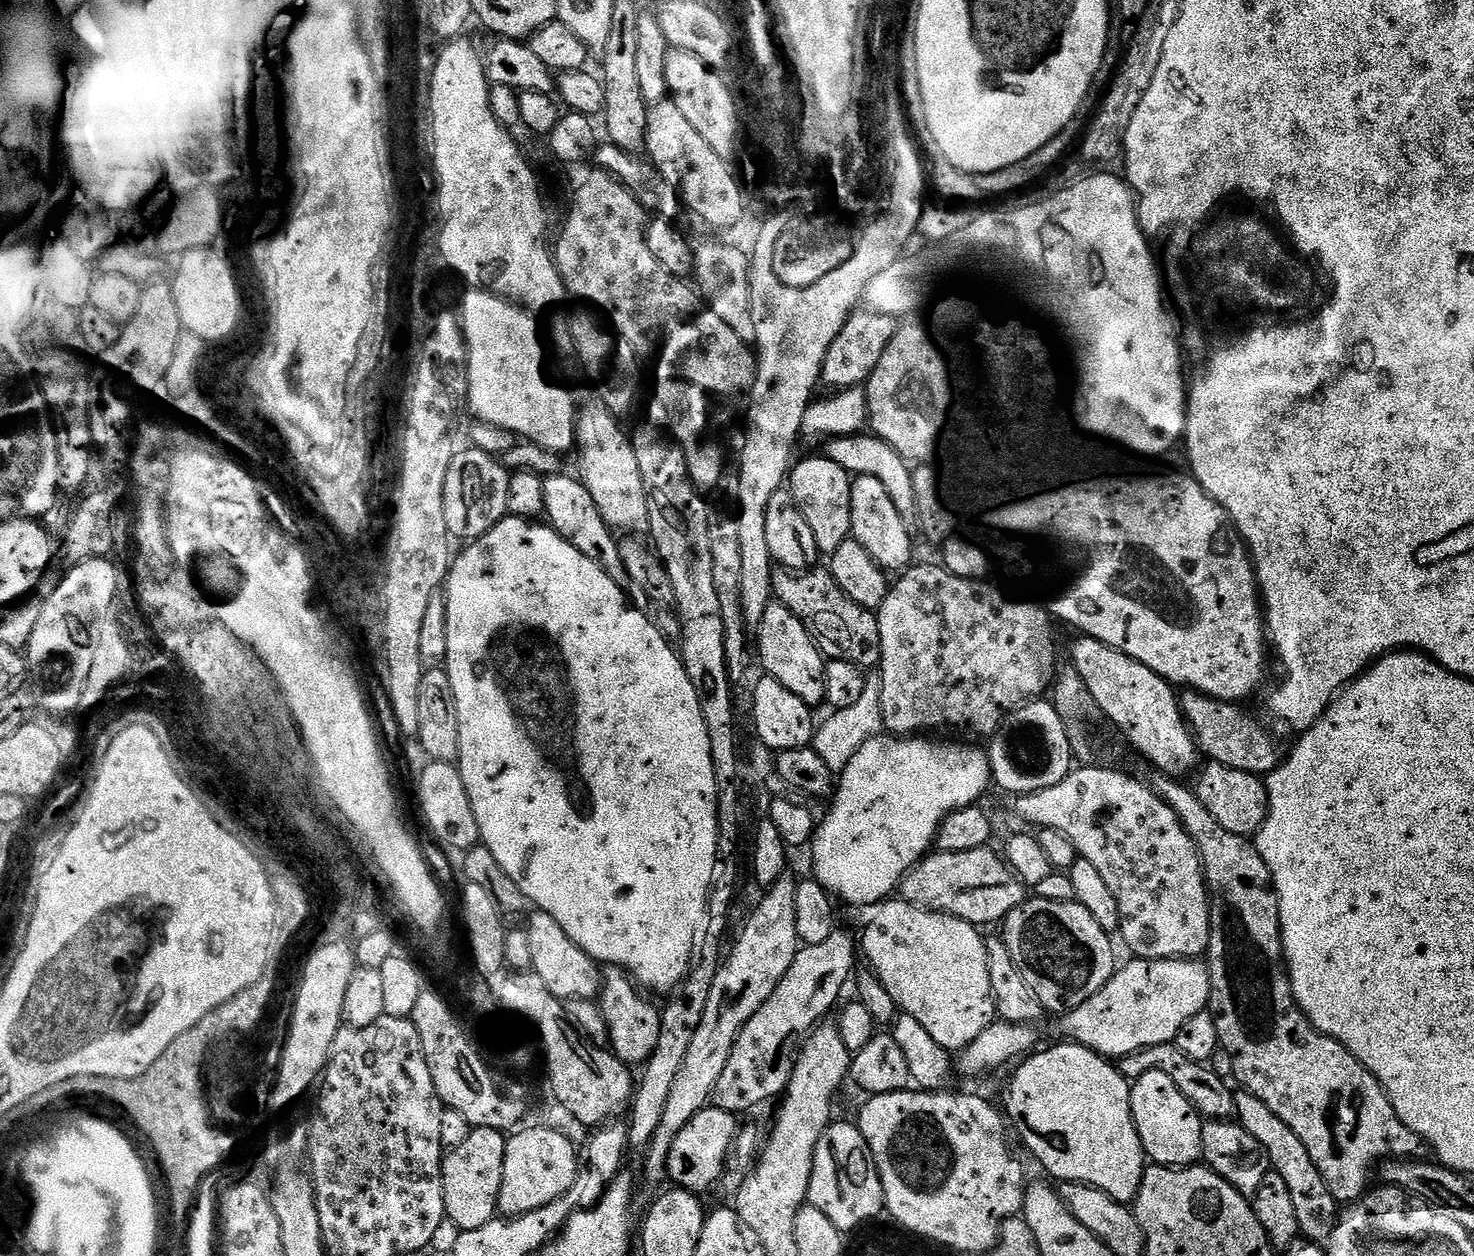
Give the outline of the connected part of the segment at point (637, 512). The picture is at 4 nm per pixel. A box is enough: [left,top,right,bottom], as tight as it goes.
[575,402,650,534]

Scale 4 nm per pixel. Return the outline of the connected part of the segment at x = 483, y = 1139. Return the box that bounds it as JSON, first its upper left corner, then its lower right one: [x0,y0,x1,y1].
[444,1128,505,1232]

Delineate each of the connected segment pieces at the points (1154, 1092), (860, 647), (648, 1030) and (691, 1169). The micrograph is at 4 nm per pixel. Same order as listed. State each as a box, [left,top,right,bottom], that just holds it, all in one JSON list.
[[1130,1070,1205,1168],[772,570,880,670],[598,966,662,1066],[666,1106,742,1194]]

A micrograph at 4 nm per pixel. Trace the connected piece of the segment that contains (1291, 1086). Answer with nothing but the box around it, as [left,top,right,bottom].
[1150,774,1422,1206]

